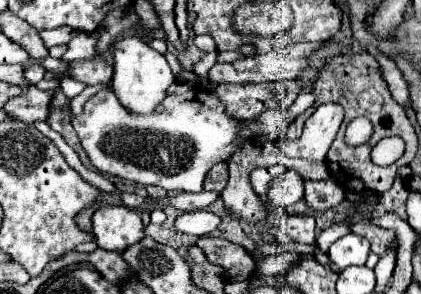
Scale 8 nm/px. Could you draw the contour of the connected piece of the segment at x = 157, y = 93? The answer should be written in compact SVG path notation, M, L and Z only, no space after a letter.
M124 36L114 44L114 76L112 76L112 90L118 94L120 102L138 112L152 112L164 98L166 88L176 78L170 72L170 66L162 54L158 54L154 48L150 48L142 38L138 36Z

